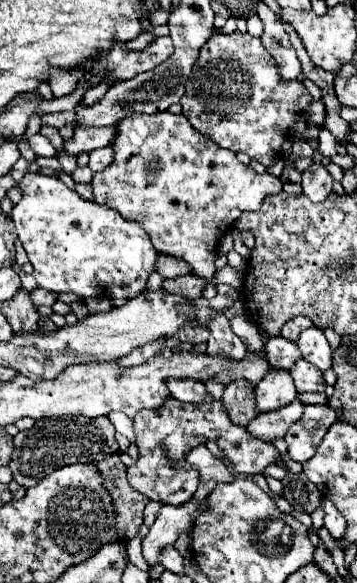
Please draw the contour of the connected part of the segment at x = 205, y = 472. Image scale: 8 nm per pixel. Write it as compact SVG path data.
M198 446L198 448L190 450L190 454L186 454L186 460L192 466L196 466L200 472L200 486L194 494L194 500L198 500L198 502L204 502L216 484L236 480L234 474L230 472L230 468L220 458L210 454L210 450L206 446Z

